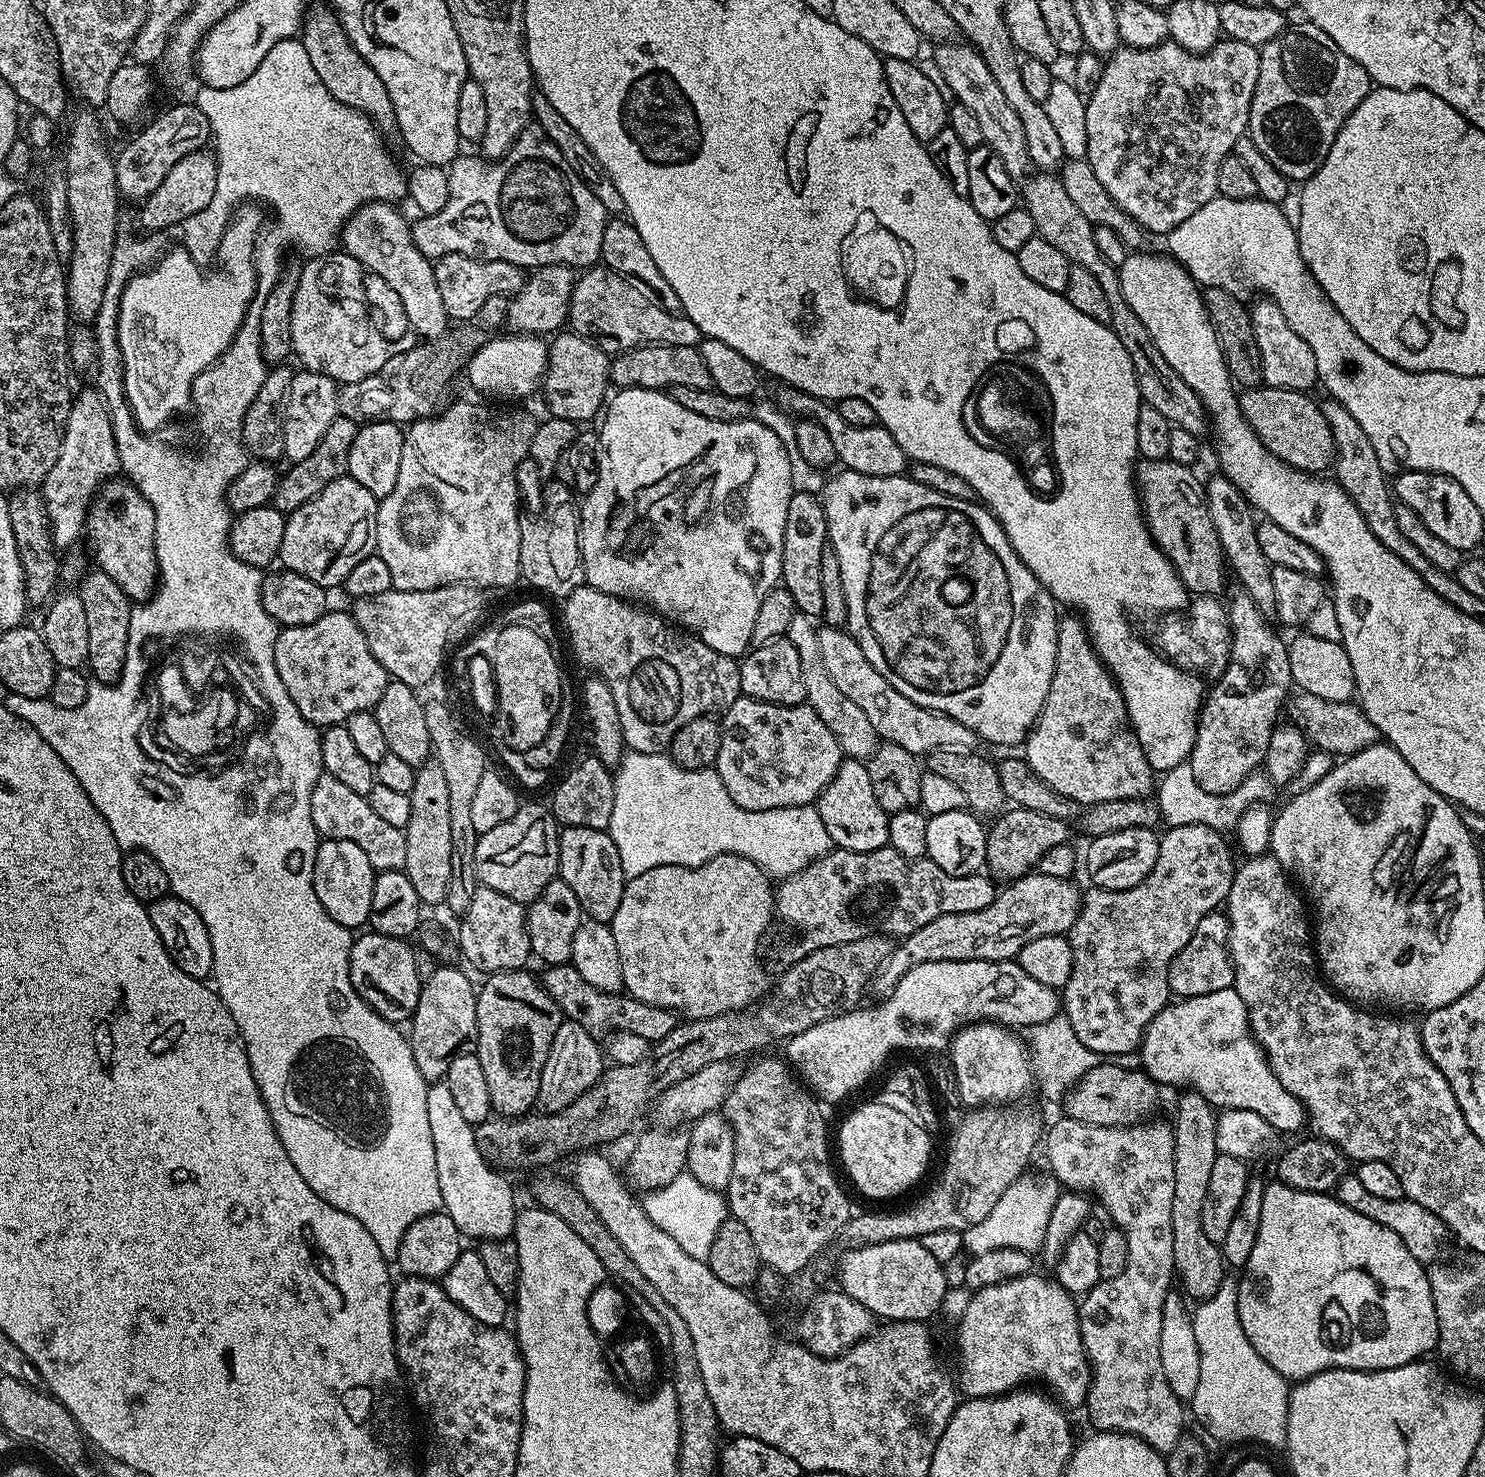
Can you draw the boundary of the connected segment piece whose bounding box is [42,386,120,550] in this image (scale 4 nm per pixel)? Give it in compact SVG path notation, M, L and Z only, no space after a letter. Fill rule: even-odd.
M89 386L81 392L79 389L72 398L58 458L42 481L48 530L52 533L52 543L57 549L71 549L75 545L72 543L79 536L81 539L84 518L96 493L100 491L104 481L113 479L119 472L120 459L106 402L95 387Z

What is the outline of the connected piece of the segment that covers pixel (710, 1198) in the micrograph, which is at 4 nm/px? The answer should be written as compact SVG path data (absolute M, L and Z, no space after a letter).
M687 1174L674 1178L670 1186L643 1193L642 1203L650 1222L654 1222L658 1230L666 1230L666 1234L670 1234L670 1238L674 1238L674 1242L678 1242L678 1246L690 1254L690 1258L702 1261L707 1261L714 1234L718 1234L718 1228L730 1216L725 1197L721 1193L702 1186L698 1178Z

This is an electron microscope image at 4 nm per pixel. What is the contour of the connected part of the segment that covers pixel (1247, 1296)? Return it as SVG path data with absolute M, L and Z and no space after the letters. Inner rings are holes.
M1268 1182L1264 1186L1262 1198L1262 1218L1258 1222L1258 1238L1254 1241L1254 1250L1239 1273L1236 1286L1238 1294L1238 1322L1242 1322L1242 1330L1246 1338L1250 1338L1250 1346L1278 1370L1289 1382L1299 1382L1308 1376L1324 1372L1328 1368L1353 1368L1356 1372L1377 1372L1401 1368L1407 1364L1417 1363L1427 1352L1437 1351L1438 1314L1434 1314L1434 1294L1428 1281L1425 1265L1420 1264L1402 1246L1402 1238L1394 1234L1394 1230L1386 1230L1374 1222L1374 1218L1366 1218L1366 1214L1358 1214L1358 1210L1350 1210L1335 1195L1322 1192L1295 1192L1290 1186L1279 1182Z

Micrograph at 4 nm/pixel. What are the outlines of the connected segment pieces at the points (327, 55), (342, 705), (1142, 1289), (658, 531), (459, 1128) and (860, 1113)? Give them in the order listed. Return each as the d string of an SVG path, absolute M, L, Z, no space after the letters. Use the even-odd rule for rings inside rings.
M313 7L305 15L302 25L302 39L306 46L306 54L314 65L314 71L318 78L322 78L322 84L334 98L362 114L366 114L380 129L381 136L385 138L395 137L398 129L396 127L396 115L394 114L394 102L390 102L390 94L386 94L386 86L382 86L382 78L374 74L374 70L354 50L350 38L344 27L340 25L335 11L331 7Z
M329 610L322 618L318 618L318 622L310 622L306 626L281 627L274 642L274 666L278 666L278 675L282 677L290 698L294 698L302 718L317 726L344 724L350 714L375 709L378 698L382 698L382 690L386 690L390 679L382 662L374 658L362 630L348 610Z
M1061 1118L1052 1125L1047 1125L1046 1131L1042 1136L1042 1156L1048 1159L1047 1170L1054 1177L1058 1185L1063 1186L1069 1192L1082 1192L1094 1195L1100 1199L1102 1207L1108 1211L1107 1219L1115 1227L1120 1229L1122 1234L1126 1234L1126 1246L1130 1246L1130 1254L1126 1257L1126 1270L1118 1274L1118 1278L1109 1280L1100 1280L1087 1292L1079 1301L1078 1311L1080 1314L1080 1333L1082 1334L1082 1346L1088 1355L1088 1365L1092 1368L1092 1381L1088 1387L1088 1399L1086 1409L1088 1408L1088 1420L1091 1426L1097 1432L1129 1432L1132 1436L1142 1438L1155 1452L1167 1454L1174 1450L1175 1443L1185 1435L1184 1412L1186 1416L1185 1405L1170 1390L1170 1385L1166 1382L1165 1371L1162 1370L1161 1363L1161 1327L1162 1327L1162 1306L1166 1296L1174 1284L1174 1230L1170 1226L1170 1209L1174 1202L1174 1142L1176 1133L1173 1125L1152 1124L1153 1122L1141 1122L1127 1126L1090 1126L1086 1122L1069 1120Z
M622 388L607 401L599 421L600 448L596 451L596 471L588 497L583 497L580 509L580 553L584 563L584 578L587 587L597 588L619 600L643 606L673 625L697 636L710 650L740 658L749 651L754 620L762 600L768 592L781 583L782 542L786 534L786 510L790 510L791 486L790 457L782 441L753 418L738 422L714 422L678 406L674 398L664 390L654 388Z
M443 1081L431 1083L427 1090L426 1114L429 1115L430 1136L433 1139L441 1207L454 1220L461 1235L485 1239L505 1239L506 1220L515 1221L518 1215L514 1190L509 1182L484 1157L477 1146L475 1127L463 1117L450 1088Z
M861 1103L840 1124L840 1160L862 1195L872 1200L892 1200L923 1178L932 1160L932 1140L929 1132L908 1124L900 1112L868 1108Z

